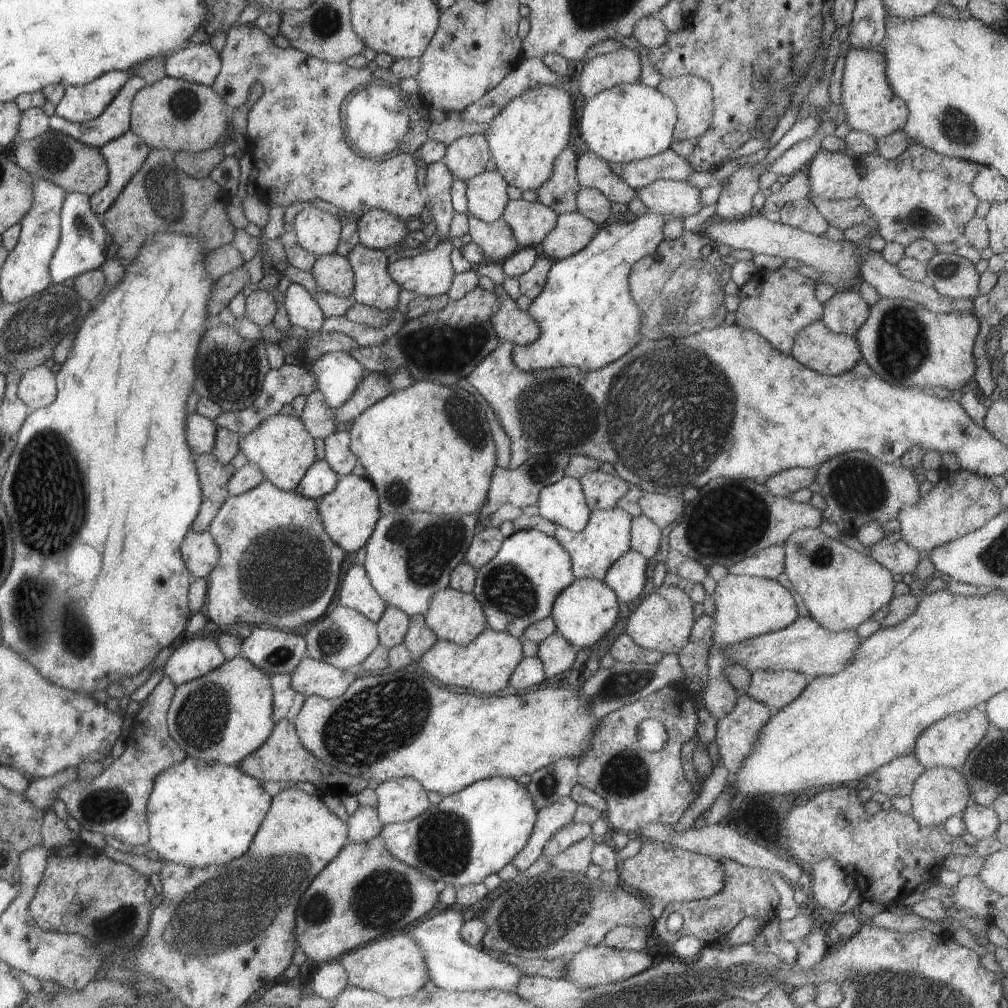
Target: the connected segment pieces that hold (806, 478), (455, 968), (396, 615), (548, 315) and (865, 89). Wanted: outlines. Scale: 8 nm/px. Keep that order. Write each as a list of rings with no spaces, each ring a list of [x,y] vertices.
[[[793,467],[771,475],[763,485],[778,497],[788,497],[792,492],[814,482],[817,468]]]
[[[444,907],[441,908],[439,914],[432,918],[427,918],[427,920],[423,920],[423,922],[415,926],[413,930],[407,932],[411,940],[414,940],[415,944],[418,944],[419,950],[422,952],[422,957],[428,972],[428,980],[431,980],[437,988],[446,991],[467,992],[491,989],[496,991],[513,991],[514,986],[523,976],[520,969],[497,959],[496,955],[482,947],[472,947],[471,945],[465,944],[459,936],[459,929],[463,922],[465,921],[461,917],[460,912],[455,912]]]
[[[386,605],[379,620],[375,623],[378,644],[383,645],[386,649],[401,644],[409,628],[409,619],[410,617],[401,610]]]
[[[645,213],[630,222],[607,224],[590,238],[585,248],[567,258],[554,261],[547,271],[542,291],[531,301],[527,314],[537,323],[540,335],[531,344],[513,345],[511,358],[523,372],[575,367],[582,371],[594,371],[625,352],[629,352],[642,336],[638,332],[641,312],[631,298],[628,287],[628,274],[631,265],[646,254],[651,254],[663,240],[663,225],[667,216]]]
[[[849,47],[844,57],[840,99],[850,130],[861,131],[878,139],[902,130],[908,108],[889,86],[885,74],[884,52],[874,47]]]

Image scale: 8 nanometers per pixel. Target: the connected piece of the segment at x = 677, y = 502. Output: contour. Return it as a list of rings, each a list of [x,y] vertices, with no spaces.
[[[643,493],[639,497],[640,511],[649,521],[653,521],[660,529],[668,524],[675,524],[675,520],[683,512],[683,498],[681,496],[667,496],[657,493]]]

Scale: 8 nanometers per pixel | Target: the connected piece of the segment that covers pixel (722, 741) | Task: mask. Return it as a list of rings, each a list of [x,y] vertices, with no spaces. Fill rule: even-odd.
[[[739,693],[731,712],[716,721],[715,740],[718,746],[718,756],[731,776],[739,770],[743,757],[749,754],[755,738],[758,737],[759,729],[769,717],[769,707],[764,702],[752,699],[745,693]]]

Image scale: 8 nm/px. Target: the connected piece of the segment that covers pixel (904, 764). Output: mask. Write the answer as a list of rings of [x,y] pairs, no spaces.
[[[915,755],[897,756],[869,774],[865,786],[872,793],[881,792],[887,799],[910,796],[914,780],[923,771]]]

